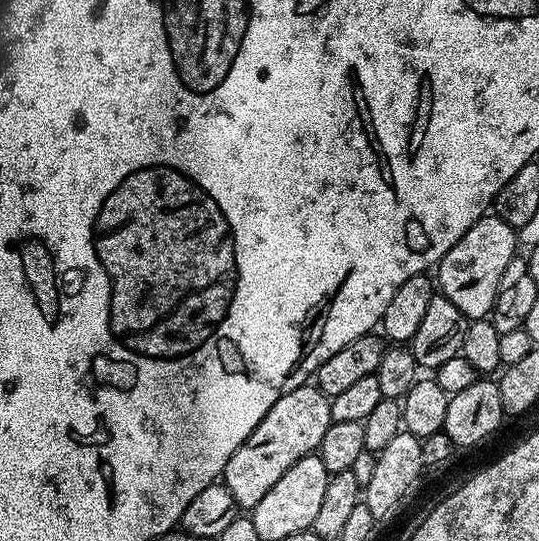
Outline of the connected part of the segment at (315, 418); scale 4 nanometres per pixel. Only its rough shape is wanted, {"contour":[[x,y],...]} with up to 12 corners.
{"contour":[[317,384],[276,399],[221,480],[254,509],[318,450],[330,398]]}

